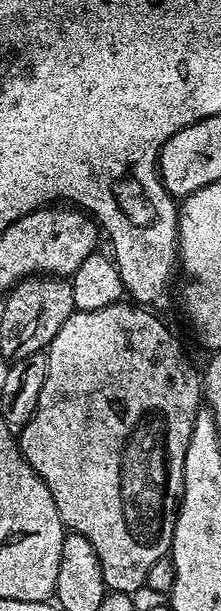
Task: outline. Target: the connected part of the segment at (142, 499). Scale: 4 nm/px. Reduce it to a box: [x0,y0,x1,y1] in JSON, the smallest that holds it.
[19,302,203,594]

